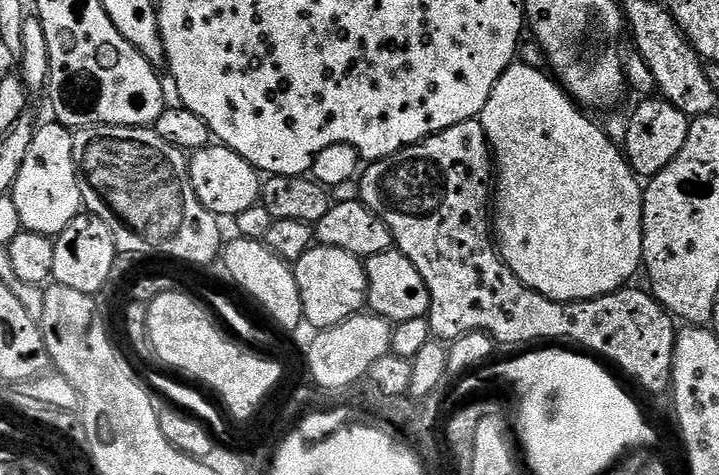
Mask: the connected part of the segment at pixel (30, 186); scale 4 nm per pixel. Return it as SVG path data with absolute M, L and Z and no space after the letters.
M59 122L51 123L44 125L41 123L35 129L33 141L30 142L30 148L25 156L25 161L22 162L17 178L12 184L10 195L14 206L18 206L18 218L23 231L37 232L43 236L55 238L59 236L62 230L66 230L66 226L70 226L70 222L75 216L81 215L82 201L80 191L78 190L76 163L72 157L74 154L73 133Z

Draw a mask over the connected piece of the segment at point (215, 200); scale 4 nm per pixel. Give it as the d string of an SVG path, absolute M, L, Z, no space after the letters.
M219 142L209 143L208 147L191 153L188 177L194 186L198 202L202 202L202 206L206 206L206 210L210 210L217 218L235 218L242 214L242 210L250 210L250 206L261 203L261 173L250 162L246 162L246 158Z

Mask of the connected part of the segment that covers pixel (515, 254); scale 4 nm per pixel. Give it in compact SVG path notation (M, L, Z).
M513 63L498 78L484 111L478 119L488 135L491 155L498 179L494 184L494 240L498 245L500 259L507 264L519 280L543 296L552 300L571 302L573 300L593 300L611 292L618 292L629 283L628 280L642 268L644 258L644 188L619 147L612 145L612 140L596 124L591 124L585 113L574 103L571 96L560 87L559 83L547 71L539 72L528 64Z

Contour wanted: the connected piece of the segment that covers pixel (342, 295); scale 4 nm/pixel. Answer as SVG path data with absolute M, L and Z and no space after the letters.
M314 246L310 250L306 250L306 254L302 254L302 258L296 260L294 271L298 290L302 294L304 319L309 325L313 324L313 329L333 328L334 325L342 323L343 320L349 320L352 316L357 315L365 307L368 299L368 279L364 269L364 260L361 257L350 254L346 250Z

